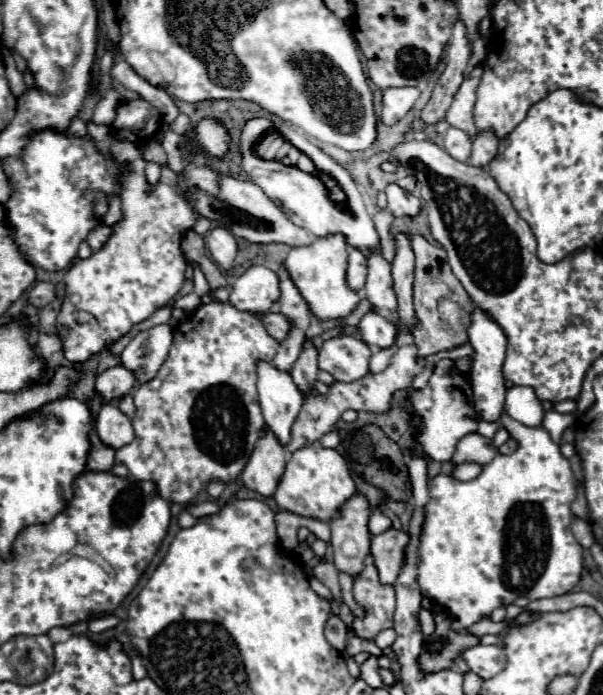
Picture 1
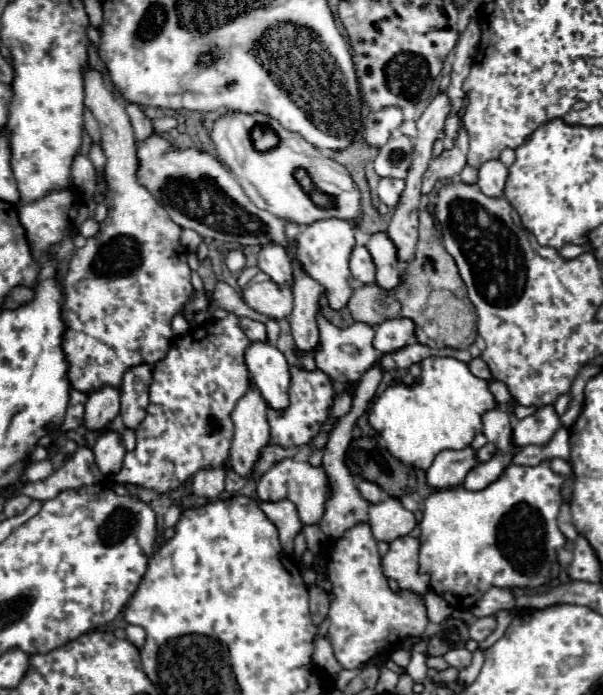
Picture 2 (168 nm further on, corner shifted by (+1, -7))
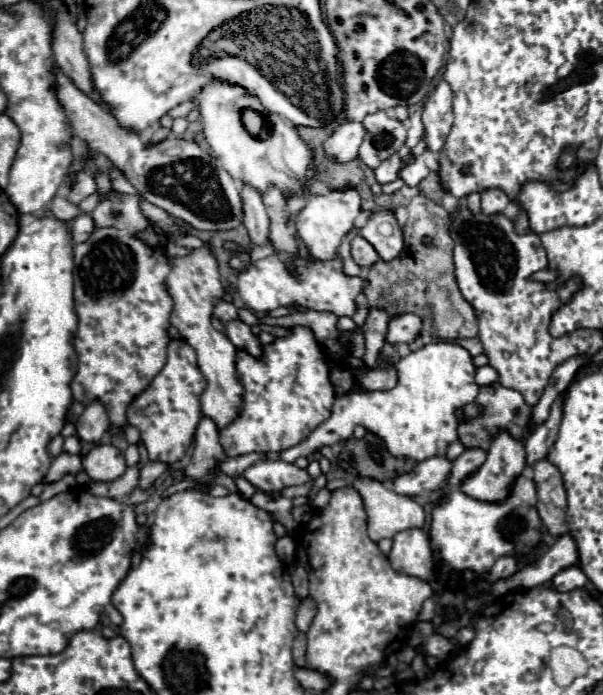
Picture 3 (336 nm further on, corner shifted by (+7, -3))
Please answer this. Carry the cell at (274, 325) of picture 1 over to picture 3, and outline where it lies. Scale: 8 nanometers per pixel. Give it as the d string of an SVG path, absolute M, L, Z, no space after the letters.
M224 298L218 300L212 308L212 316L216 316L220 322L228 322L228 320L234 320L238 318L238 312L236 312L236 306L232 302L226 302Z

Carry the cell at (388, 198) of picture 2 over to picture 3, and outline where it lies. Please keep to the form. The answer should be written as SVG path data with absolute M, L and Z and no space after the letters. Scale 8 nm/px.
M394 152L388 160L382 160L380 166L374 170L376 172L376 180L380 184L388 184L388 182L398 178L400 168L402 168L402 156L400 156L400 152Z

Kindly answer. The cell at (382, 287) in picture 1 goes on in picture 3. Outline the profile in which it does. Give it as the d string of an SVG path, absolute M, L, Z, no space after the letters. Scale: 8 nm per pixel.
M392 210L372 212L360 234L376 248L382 260L392 260L404 250L404 234Z

